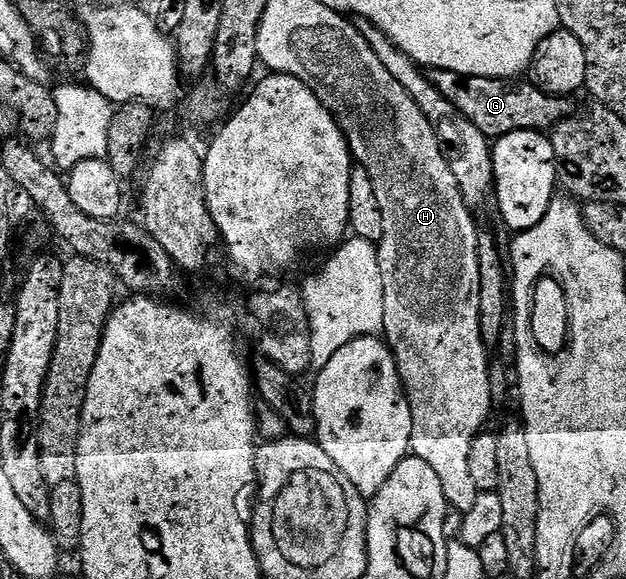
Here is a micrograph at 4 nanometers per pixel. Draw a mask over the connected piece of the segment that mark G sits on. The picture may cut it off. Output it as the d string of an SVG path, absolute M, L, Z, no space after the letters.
M431 69L428 79L470 121L470 125L478 128L489 140L501 139L504 135L517 133L548 133L557 123L573 114L573 100L558 95L547 95L530 81L516 79L491 79L490 77L470 77L462 73L454 73L450 69Z

